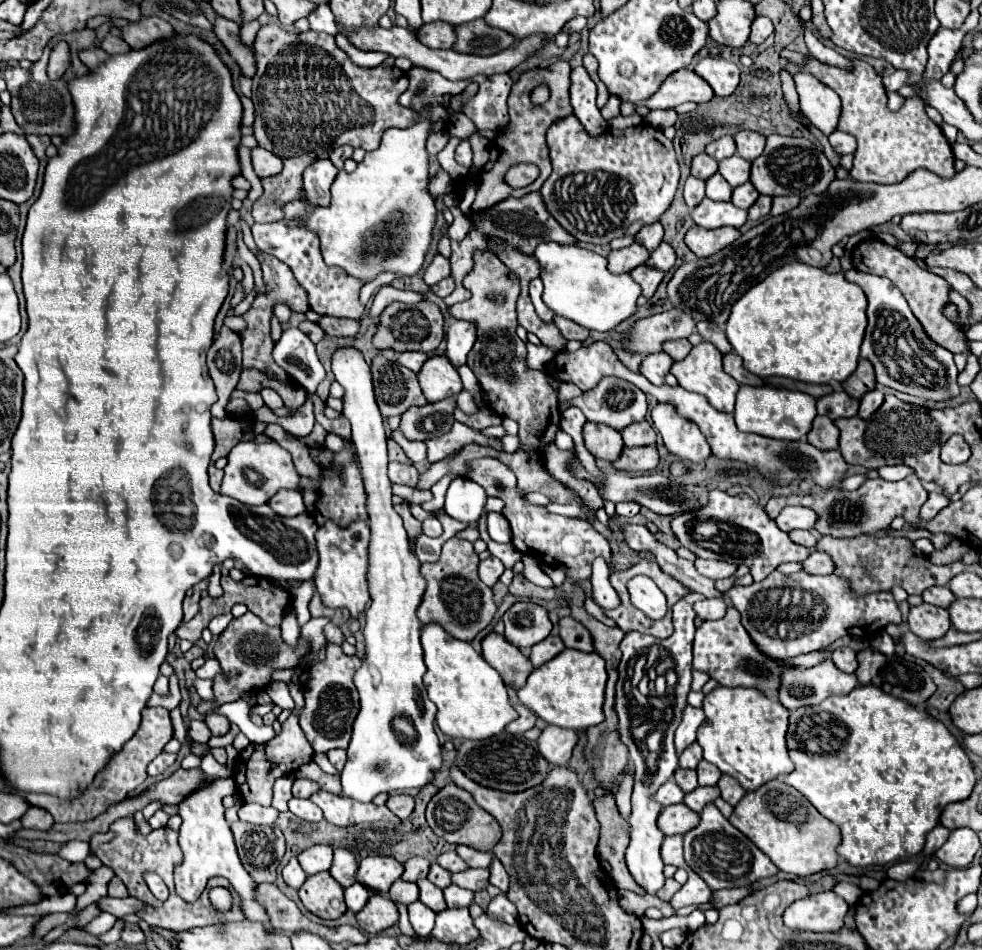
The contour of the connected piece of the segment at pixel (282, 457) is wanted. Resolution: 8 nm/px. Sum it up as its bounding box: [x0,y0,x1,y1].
[220,442,298,504]

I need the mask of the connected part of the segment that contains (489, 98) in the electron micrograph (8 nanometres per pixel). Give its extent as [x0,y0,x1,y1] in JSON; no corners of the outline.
[460,74,512,132]

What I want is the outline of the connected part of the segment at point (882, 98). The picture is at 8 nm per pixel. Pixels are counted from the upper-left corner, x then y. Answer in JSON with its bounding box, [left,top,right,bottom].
[788,56,954,184]

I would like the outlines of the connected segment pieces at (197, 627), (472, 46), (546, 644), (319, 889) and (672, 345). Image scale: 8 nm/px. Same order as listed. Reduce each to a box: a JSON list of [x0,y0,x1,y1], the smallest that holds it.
[[176,576,290,644],[454,18,516,56],[530,636,564,668],[300,872,348,920],[664,338,692,360]]

